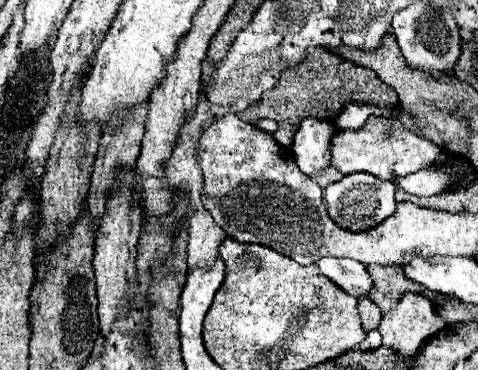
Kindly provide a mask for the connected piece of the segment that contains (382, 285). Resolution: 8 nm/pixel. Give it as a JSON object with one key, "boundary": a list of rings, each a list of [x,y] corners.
{"boundary":[[[368,266],[368,272],[374,280],[370,300],[382,310],[382,314],[388,314],[392,308],[396,308],[400,298],[408,292],[426,294],[434,304],[434,308],[442,304],[442,294],[428,292],[426,288],[420,288],[420,284],[406,280],[404,270],[400,266]]]}

